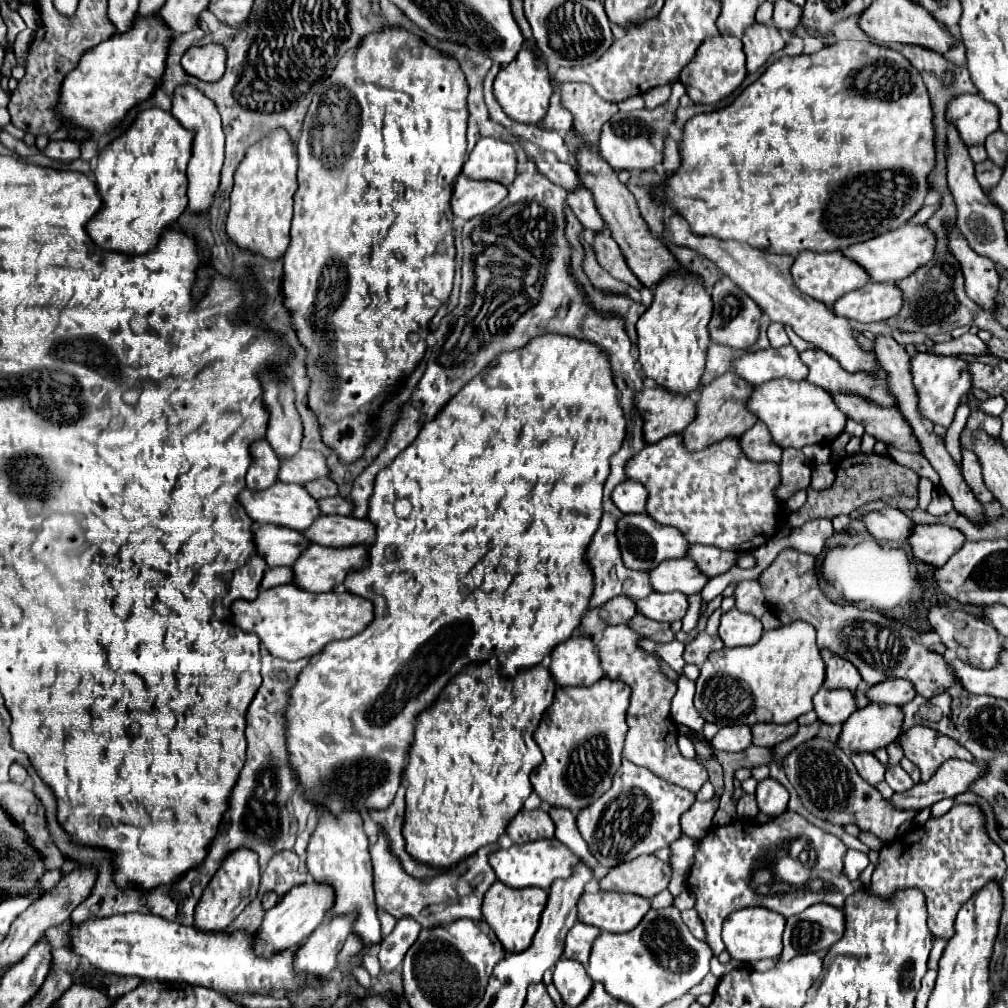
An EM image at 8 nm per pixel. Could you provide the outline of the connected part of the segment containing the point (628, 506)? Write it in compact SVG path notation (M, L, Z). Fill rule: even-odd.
M632 479L622 481L612 491L612 501L622 513L644 513L646 499L648 499L648 491L644 491L644 487Z

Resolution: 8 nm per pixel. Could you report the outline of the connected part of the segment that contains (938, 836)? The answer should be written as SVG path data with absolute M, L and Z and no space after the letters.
M954 805L946 815L928 819L926 825L912 833L900 835L880 851L880 865L872 875L874 895L894 895L896 891L916 887L926 897L928 929L934 939L950 939L954 935L954 919L960 907L972 899L988 881L1004 879L1006 863L1002 849L988 839L984 831L984 815L976 805Z

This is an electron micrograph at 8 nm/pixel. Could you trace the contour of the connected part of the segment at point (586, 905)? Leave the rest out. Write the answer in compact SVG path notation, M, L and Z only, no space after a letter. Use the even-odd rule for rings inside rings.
M582 893L578 901L578 921L608 933L626 933L640 923L648 909L650 899L632 893Z

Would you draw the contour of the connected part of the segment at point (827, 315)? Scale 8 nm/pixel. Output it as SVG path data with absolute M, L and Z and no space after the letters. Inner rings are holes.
M680 215L670 217L668 231L670 231L670 235L668 233L664 233L664 235L672 243L686 245L686 247L698 251L700 255L708 257L710 261L714 261L724 271L724 275L728 275L746 295L750 295L760 305L760 309L770 317L770 321L790 325L798 337L802 337L810 345L818 347L820 351L832 355L844 371L866 373L870 377L878 375L878 361L876 361L874 353L862 349L860 343L856 343L848 319L840 319L840 317L832 315L832 309L828 309L824 303L804 295L792 283L792 277L788 275L788 271L790 271L788 267L794 261L792 257L766 253L762 249L754 249L754 247L750 247L746 243L738 243L738 241L728 243L728 241L720 241L716 237L698 237L690 231L688 223Z

